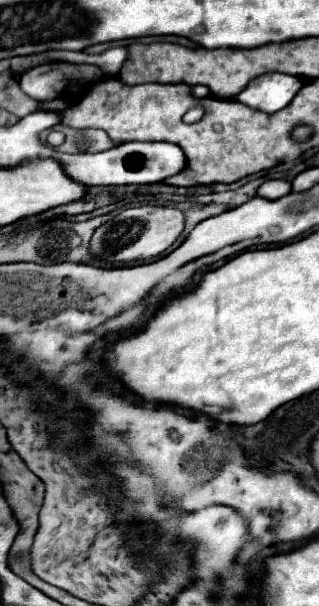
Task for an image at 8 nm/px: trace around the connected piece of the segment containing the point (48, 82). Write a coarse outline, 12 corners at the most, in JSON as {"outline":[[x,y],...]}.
{"outline":[[46,63],[25,71],[19,87],[51,101],[67,83],[95,83],[95,65]]}

